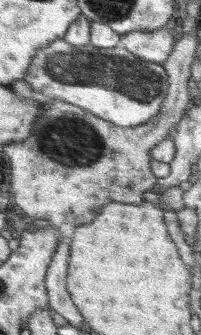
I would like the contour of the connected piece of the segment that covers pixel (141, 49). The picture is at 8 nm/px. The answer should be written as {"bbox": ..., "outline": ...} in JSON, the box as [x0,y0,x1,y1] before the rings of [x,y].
{"bbox":[120,27,176,64],"outline":[[[167,27],[154,31],[133,31],[121,35],[120,41],[123,43],[123,49],[157,64],[162,64],[171,54],[176,42]]]}

